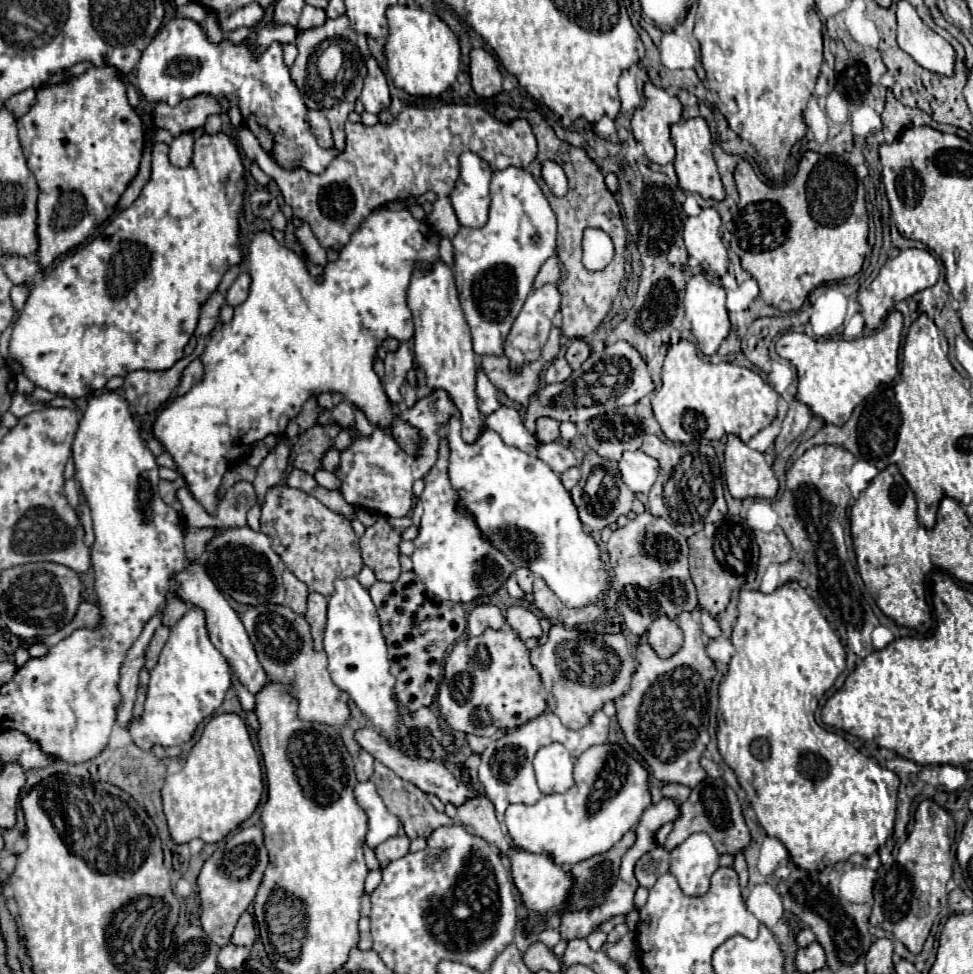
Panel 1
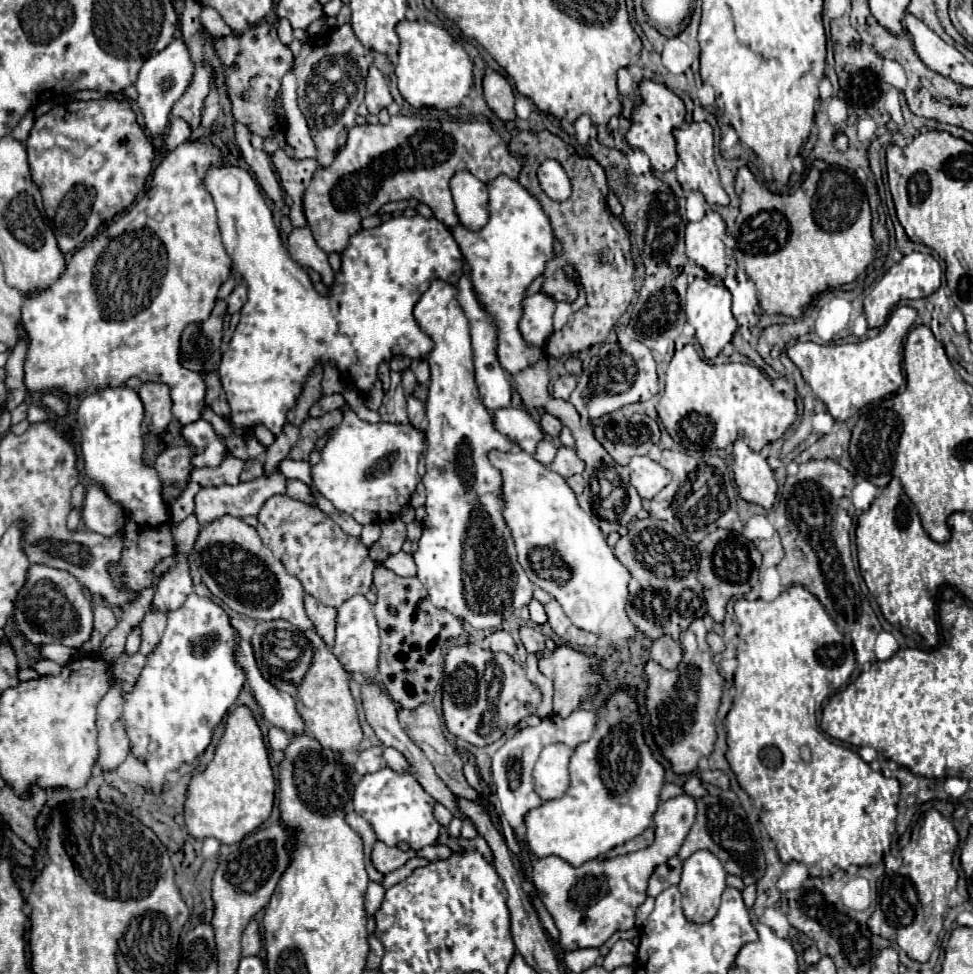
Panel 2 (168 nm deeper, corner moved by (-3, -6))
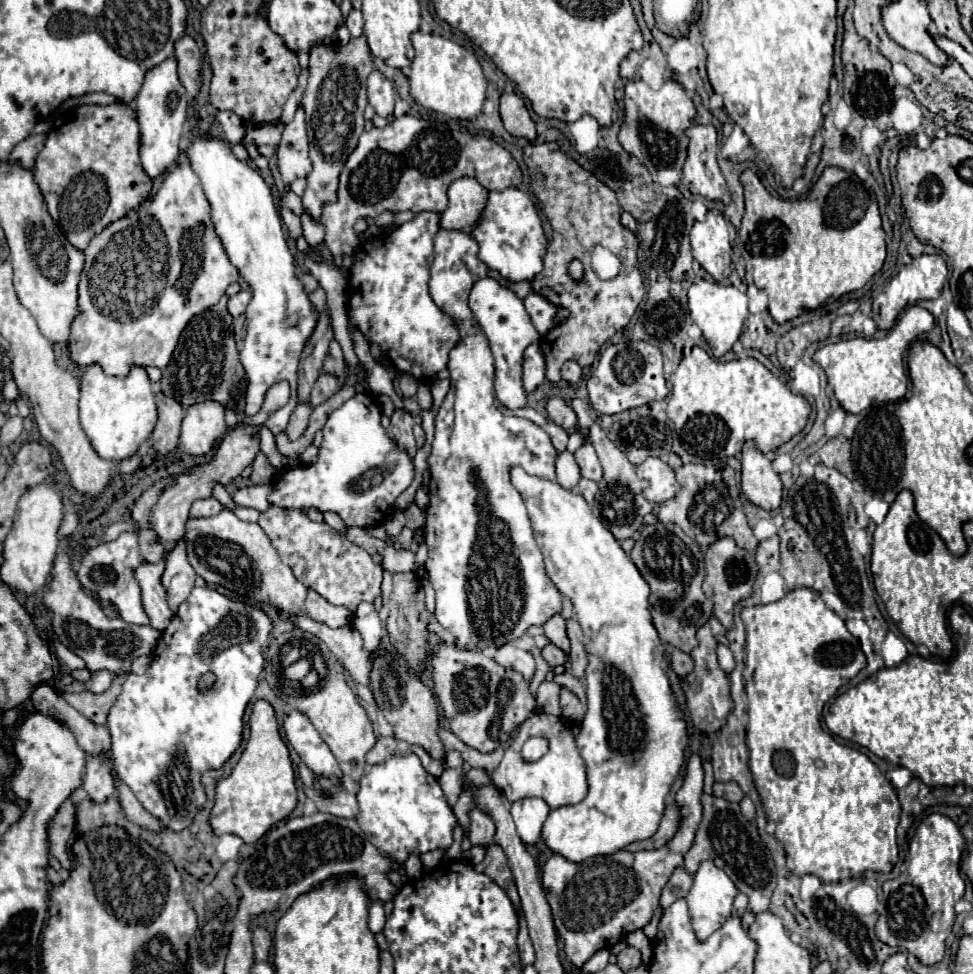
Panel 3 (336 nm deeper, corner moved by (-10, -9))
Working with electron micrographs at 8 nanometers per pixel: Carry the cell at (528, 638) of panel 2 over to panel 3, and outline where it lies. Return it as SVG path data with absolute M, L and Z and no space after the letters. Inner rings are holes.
M548 644L548 646L542 648L542 658L544 658L550 666L560 666L560 664L566 662L564 652L562 652L558 646L554 646L554 644Z

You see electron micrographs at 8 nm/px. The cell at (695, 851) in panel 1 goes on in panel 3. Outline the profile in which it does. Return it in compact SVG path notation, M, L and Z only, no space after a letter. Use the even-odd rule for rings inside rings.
M710 860L700 864L698 872L694 874L694 886L690 888L686 896L690 918L692 918L692 928L700 940L706 940L712 932L716 932L726 922L726 918L732 914L732 902L734 902L736 892L738 888L734 886L734 882L728 878L724 870L714 866Z

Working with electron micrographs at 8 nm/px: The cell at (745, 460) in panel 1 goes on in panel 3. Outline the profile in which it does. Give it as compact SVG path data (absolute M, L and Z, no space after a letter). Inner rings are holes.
M752 440L744 444L740 462L744 496L764 510L776 510L782 502L782 482L774 472L772 462L756 448Z

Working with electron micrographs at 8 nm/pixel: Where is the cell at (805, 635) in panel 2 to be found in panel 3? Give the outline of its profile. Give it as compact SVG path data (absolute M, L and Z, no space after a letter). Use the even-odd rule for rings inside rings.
M796 588L796 590L788 592L786 598L772 602L772 604L758 604L758 606L750 606L750 608L742 608L742 620L746 624L744 686L746 686L746 694L748 694L748 728L746 728L746 746L750 752L748 764L750 764L750 772L752 772L756 790L758 790L764 810L768 814L768 820L772 820L776 824L774 836L784 844L786 856L794 862L792 872L796 876L804 876L810 872L810 874L818 876L822 882L840 882L842 878L850 878L850 876L854 876L858 872L866 872L866 870L890 872L899 860L896 829L898 820L900 820L900 802L898 802L896 790L892 788L892 784L886 780L886 776L878 770L878 766L866 754L834 742L832 736L822 732L822 726L820 726L820 714L822 714L824 704L844 684L848 684L850 678L854 678L866 666L866 656L860 648L860 642L848 632L844 620L824 604L820 594L810 588Z

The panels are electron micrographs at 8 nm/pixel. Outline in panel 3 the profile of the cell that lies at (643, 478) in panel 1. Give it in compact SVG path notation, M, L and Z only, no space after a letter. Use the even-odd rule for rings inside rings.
M648 458L640 466L636 466L636 474L648 482L644 488L644 496L650 502L664 502L676 496L680 484L674 478L674 470L660 458Z

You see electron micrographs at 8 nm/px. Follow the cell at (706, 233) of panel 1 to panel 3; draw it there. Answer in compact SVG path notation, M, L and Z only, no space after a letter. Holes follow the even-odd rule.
M710 210L704 222L696 222L690 232L692 256L700 266L710 272L718 282L726 280L732 272L730 268L730 236L724 216L718 210Z

